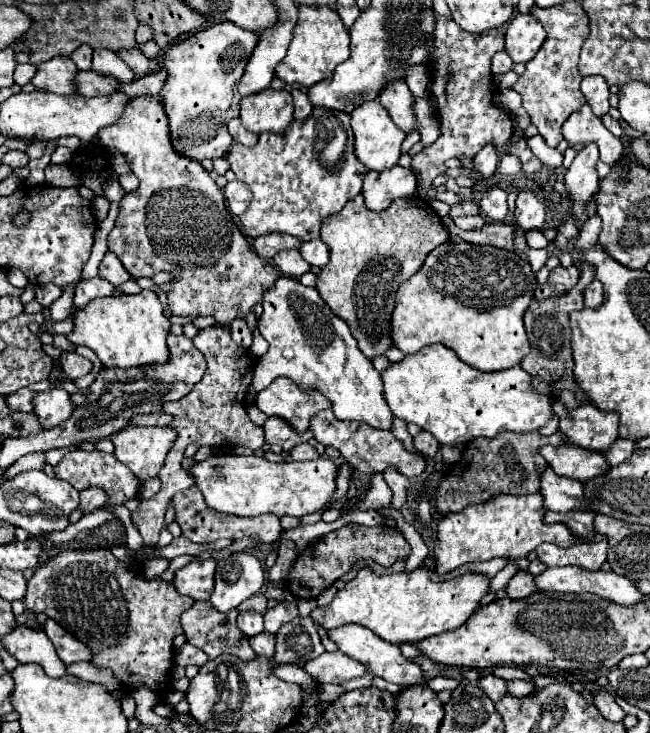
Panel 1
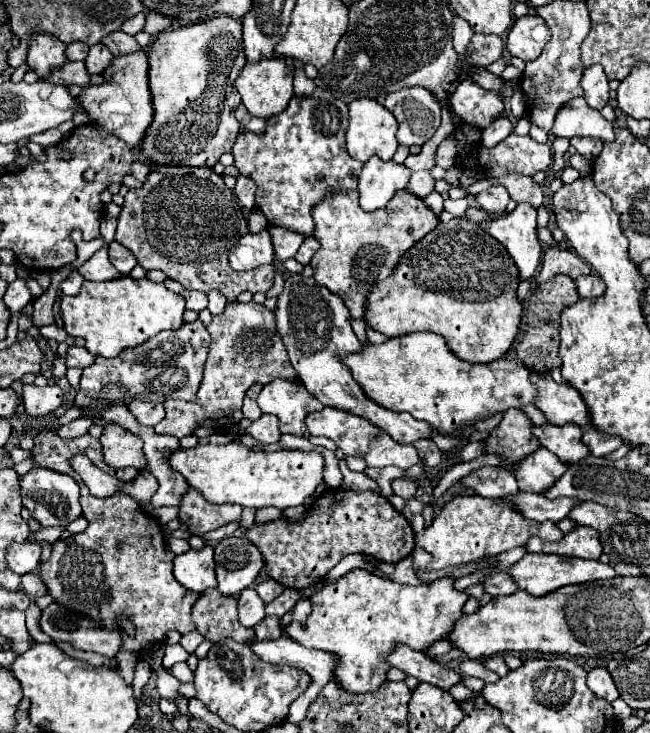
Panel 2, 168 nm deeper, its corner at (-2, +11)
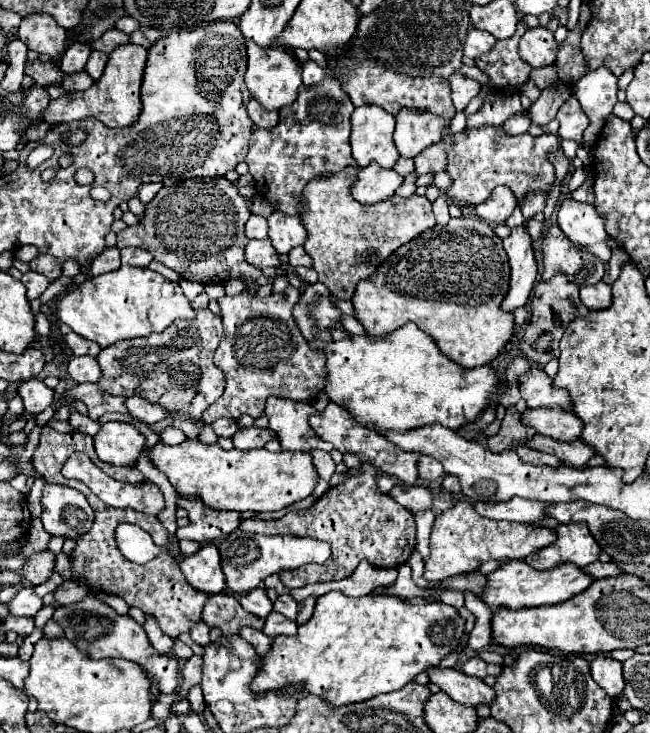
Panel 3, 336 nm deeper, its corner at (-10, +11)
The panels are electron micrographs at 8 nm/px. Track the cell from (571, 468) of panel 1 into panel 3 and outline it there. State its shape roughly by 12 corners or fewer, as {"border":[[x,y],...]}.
{"border":[[560,408],[522,414],[522,424],[556,442],[574,442],[582,420]]}

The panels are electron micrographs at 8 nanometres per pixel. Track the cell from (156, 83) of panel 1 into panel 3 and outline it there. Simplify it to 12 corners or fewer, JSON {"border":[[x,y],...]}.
{"border":[[82,70],[62,85],[70,94],[87,90],[94,79]]}

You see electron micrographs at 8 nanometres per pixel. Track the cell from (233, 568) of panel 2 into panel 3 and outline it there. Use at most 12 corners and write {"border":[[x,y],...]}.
{"border":[[232,532],[220,542],[226,586],[258,588],[280,568],[322,564],[330,546]]}

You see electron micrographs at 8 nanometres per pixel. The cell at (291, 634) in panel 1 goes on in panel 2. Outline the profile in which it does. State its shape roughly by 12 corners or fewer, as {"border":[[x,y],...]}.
{"border":[[310,600],[298,604],[282,618],[282,626],[294,620],[304,622],[310,614]]}

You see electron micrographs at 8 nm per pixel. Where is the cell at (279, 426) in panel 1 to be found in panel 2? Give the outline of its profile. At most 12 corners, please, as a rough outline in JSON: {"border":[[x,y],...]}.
{"border":[[262,414],[242,434],[262,444],[280,440],[278,418]]}

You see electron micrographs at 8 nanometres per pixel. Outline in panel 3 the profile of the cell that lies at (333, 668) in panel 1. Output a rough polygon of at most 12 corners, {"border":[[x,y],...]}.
{"border":[[242,628],[240,636],[260,656],[270,652],[272,638],[254,628]]}

